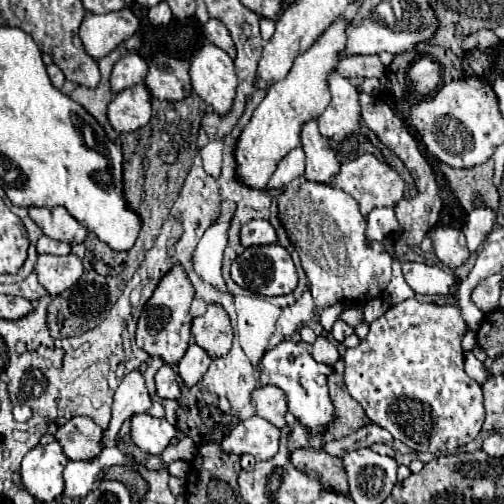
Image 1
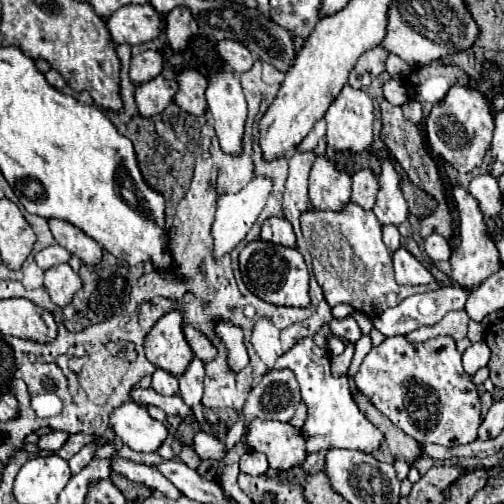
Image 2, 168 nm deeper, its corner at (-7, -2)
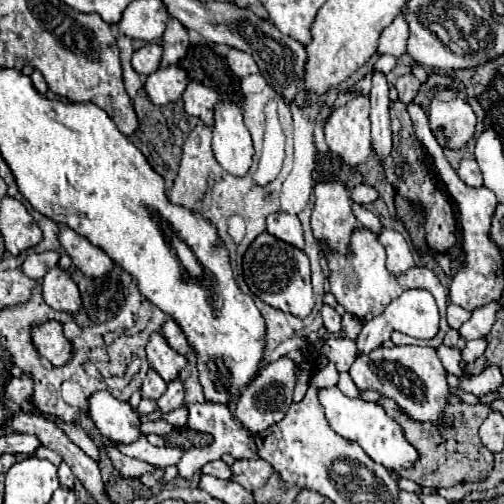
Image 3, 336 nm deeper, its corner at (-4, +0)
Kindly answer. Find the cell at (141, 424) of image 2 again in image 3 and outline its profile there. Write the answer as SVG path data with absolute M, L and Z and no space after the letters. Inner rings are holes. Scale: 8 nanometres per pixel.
M95 392L89 398L89 416L99 428L101 436L119 442L131 444L141 438L141 416L129 402L113 398L109 392Z

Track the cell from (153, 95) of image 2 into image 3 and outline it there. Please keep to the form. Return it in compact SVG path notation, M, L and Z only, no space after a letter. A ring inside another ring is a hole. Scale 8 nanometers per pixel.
M179 66L159 68L157 72L147 76L145 92L153 104L169 104L181 98L187 86L187 74Z

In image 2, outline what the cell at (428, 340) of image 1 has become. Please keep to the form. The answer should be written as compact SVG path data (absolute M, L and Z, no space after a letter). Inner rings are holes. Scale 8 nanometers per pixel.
M404 336L386 338L384 344L366 354L354 382L386 418L420 444L432 442L450 448L476 440L482 424L480 396L462 368L456 342L448 336L422 344L410 344Z

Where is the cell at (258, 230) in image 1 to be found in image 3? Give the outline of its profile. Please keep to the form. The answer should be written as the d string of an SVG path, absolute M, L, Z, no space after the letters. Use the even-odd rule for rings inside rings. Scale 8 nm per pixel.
M285 212L271 214L267 218L267 232L295 248L303 248L303 230L297 216L291 216Z

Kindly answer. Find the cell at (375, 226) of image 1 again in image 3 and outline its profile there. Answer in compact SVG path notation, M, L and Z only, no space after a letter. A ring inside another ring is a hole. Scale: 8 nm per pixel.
M373 74L373 88L369 94L371 100L371 138L373 148L377 152L379 164L391 154L391 120L389 120L389 86L383 74Z

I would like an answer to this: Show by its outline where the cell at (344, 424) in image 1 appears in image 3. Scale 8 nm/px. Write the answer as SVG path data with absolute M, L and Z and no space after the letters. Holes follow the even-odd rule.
M385 396L379 398L377 404L381 404L381 408L385 408L385 412L389 412L393 420L397 420L397 424L401 424L405 438L409 440L409 444L413 444L413 448L417 448L417 454L421 456L421 460L417 460L413 468L403 468L403 470L397 470L395 474L409 478L421 486L449 488L459 482L473 482L473 480L485 478L487 472L491 470L493 454L481 444L481 438L477 436L481 422L491 412L489 404L465 404L465 402L453 400L445 410L447 422L445 426L439 426L439 428L407 418L405 414L397 410L397 404Z

